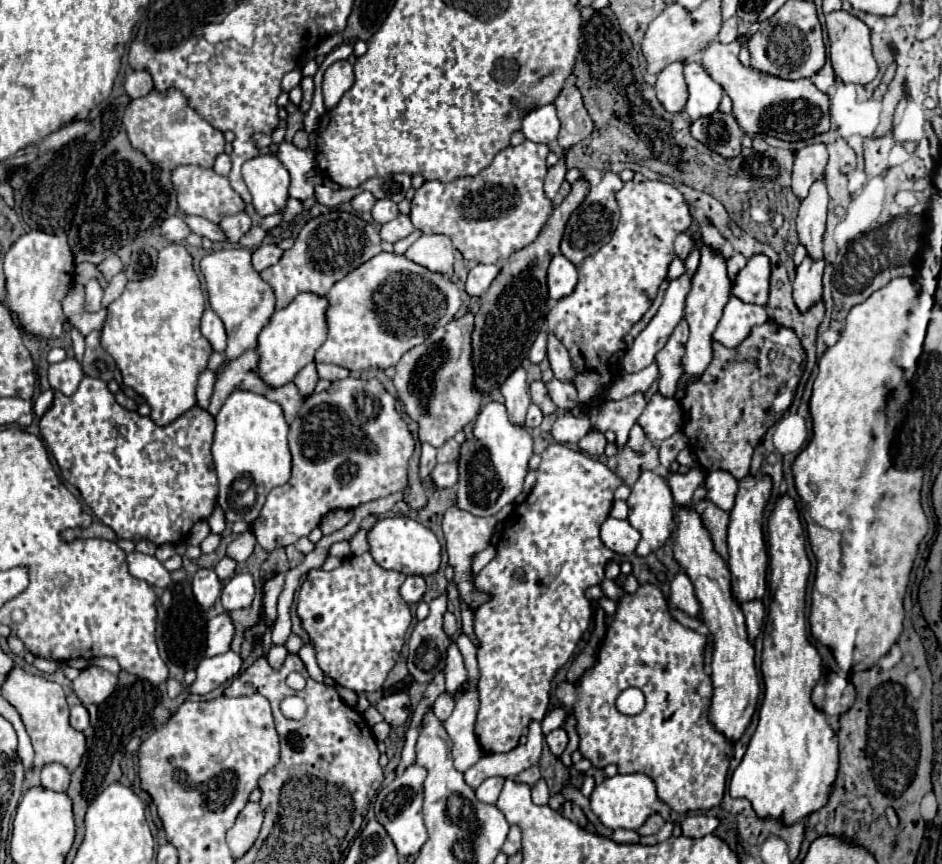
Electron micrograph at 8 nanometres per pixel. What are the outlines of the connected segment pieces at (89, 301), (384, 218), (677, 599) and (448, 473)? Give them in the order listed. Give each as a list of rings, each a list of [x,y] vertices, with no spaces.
[[[90,279],[86,285],[86,309],[100,311],[100,299],[102,299],[102,287],[98,279]]]
[[[378,199],[376,205],[372,207],[372,217],[376,223],[384,225],[388,221],[392,221],[394,217],[398,217],[400,211],[398,211],[398,205],[392,201],[392,199]]]
[[[678,573],[674,581],[670,583],[670,603],[678,607],[680,611],[688,613],[690,617],[698,617],[700,613],[700,603],[694,595],[694,587],[688,579],[686,573]]]
[[[452,461],[452,463],[444,463],[444,465],[436,465],[434,471],[430,473],[430,477],[432,477],[432,483],[434,483],[436,491],[440,491],[440,489],[448,489],[448,487],[454,487],[456,481],[458,481],[456,461]]]

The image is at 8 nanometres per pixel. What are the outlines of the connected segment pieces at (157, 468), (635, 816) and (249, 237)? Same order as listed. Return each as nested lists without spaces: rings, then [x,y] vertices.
[[[84,377],[78,391],[70,397],[62,395],[60,391],[56,391],[56,397],[54,397],[54,405],[50,411],[46,411],[46,415],[40,419],[40,433],[48,445],[48,449],[52,451],[54,459],[58,461],[60,465],[60,471],[62,471],[62,477],[72,483],[74,487],[80,489],[82,493],[82,499],[86,501],[86,505],[94,511],[94,515],[104,523],[108,525],[110,529],[114,529],[114,533],[118,537],[124,537],[124,539],[132,539],[134,543],[136,541],[142,541],[142,539],[148,539],[152,543],[156,543],[158,547],[160,545],[166,545],[166,543],[182,543],[186,541],[192,525],[200,519],[208,519],[208,515],[212,513],[214,509],[214,503],[216,503],[216,495],[218,495],[218,479],[216,479],[216,471],[214,471],[214,461],[212,461],[212,455],[210,455],[210,445],[212,445],[212,435],[214,435],[214,417],[210,417],[208,411],[200,409],[200,407],[192,407],[190,411],[186,411],[184,415],[180,415],[178,419],[174,419],[170,425],[156,425],[150,417],[142,417],[138,415],[136,411],[128,411],[124,409],[122,405],[116,403],[114,395],[108,391],[106,383],[102,379],[96,379],[96,377]]]
[[[614,775],[598,783],[590,795],[590,807],[600,817],[602,825],[608,829],[640,829],[642,823],[654,813],[654,805],[658,801],[654,781],[648,775]]]
[[[258,225],[258,227],[252,227],[252,229],[250,229],[242,239],[240,239],[240,245],[242,245],[242,247],[256,249],[256,247],[260,247],[260,245],[262,245],[264,237],[266,237],[266,231]]]

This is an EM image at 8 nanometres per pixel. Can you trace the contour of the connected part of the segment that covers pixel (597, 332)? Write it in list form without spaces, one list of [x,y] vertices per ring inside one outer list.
[[[628,181],[616,193],[616,201],[622,215],[612,239],[596,255],[582,261],[576,289],[550,309],[546,325],[548,331],[556,335],[570,351],[576,369],[574,383],[578,387],[580,403],[588,403],[590,407],[596,403],[602,405],[602,411],[592,417],[592,427],[598,431],[612,429],[616,433],[616,443],[626,445],[632,425],[646,409],[646,401],[642,393],[634,393],[620,401],[606,401],[605,385],[610,382],[607,380],[615,377],[613,371],[608,371],[608,357],[626,347],[622,337],[652,305],[660,283],[668,275],[668,265],[676,259],[674,239],[690,227],[692,217],[682,193],[664,181]]]

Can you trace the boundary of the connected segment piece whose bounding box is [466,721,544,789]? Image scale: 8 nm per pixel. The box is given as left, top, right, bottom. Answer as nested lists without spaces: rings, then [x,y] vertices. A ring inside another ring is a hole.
[[[538,721],[530,723],[530,737],[526,745],[514,747],[510,753],[490,753],[484,755],[474,767],[466,771],[466,783],[476,789],[484,779],[488,777],[514,777],[522,773],[528,767],[538,765],[542,757],[542,743],[544,743],[544,733]]]

